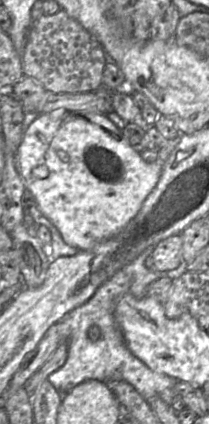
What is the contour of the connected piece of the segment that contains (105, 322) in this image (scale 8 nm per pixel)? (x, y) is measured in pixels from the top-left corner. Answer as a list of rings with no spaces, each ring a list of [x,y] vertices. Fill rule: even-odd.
[[[154,247],[145,249],[134,261],[102,284],[87,302],[68,312],[58,321],[58,333],[62,336],[62,342],[67,342],[68,356],[64,365],[52,372],[47,380],[62,395],[67,394],[76,385],[90,379],[104,382],[126,381],[145,399],[161,396],[170,405],[172,397],[180,395],[173,390],[176,382],[179,381],[178,379],[153,371],[129,350],[115,319],[115,305],[121,296],[131,294],[136,298],[143,298],[148,285],[153,281],[163,277],[172,279],[185,272],[183,266],[182,269],[163,272],[147,268],[145,262],[153,249]],[[91,327],[98,327],[100,330],[100,337],[97,340],[90,340],[88,337],[88,331]]]

